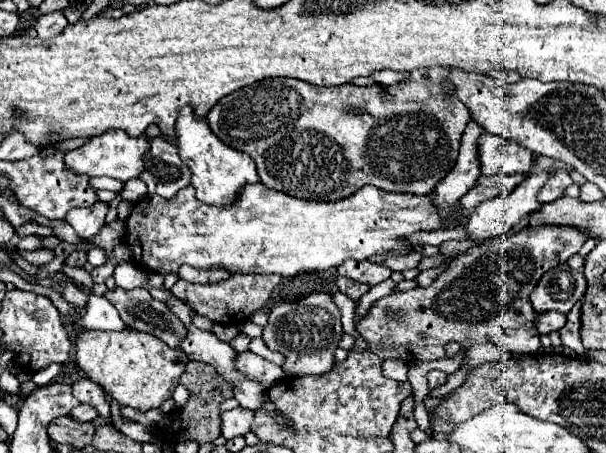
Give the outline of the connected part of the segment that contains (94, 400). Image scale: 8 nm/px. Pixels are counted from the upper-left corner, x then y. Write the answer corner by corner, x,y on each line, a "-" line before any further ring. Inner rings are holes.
88,378
78,380
78,382
72,386
72,394
74,394
82,404
94,406
96,412
98,412
98,416
100,416
100,418
106,418
106,420
110,422
110,426
114,426
112,416
110,416
110,406
108,406
108,402
104,400
104,392
102,392
102,388
100,388
96,382
92,382
92,380
88,380

